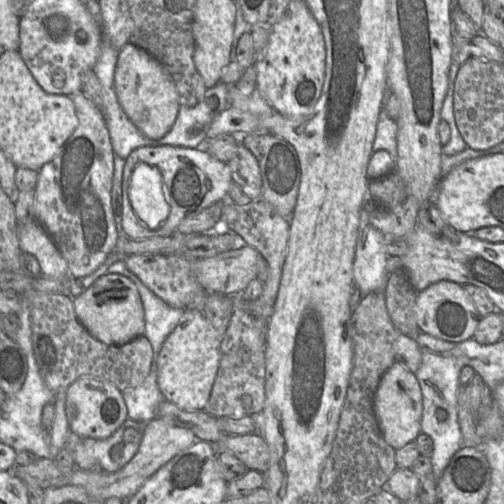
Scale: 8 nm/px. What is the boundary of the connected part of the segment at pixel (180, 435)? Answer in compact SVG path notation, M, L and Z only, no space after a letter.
M155 417L144 424L138 451L121 469L116 472L105 472L76 468L73 471L70 484L83 487L88 495L96 500L106 500L112 497L127 500L161 467L197 441L201 440L190 429L175 425L163 417Z

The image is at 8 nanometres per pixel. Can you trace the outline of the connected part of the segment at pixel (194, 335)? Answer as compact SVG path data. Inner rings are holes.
M186 309L164 341L157 361L157 382L165 400L187 411L204 410L220 363L221 335L202 311Z

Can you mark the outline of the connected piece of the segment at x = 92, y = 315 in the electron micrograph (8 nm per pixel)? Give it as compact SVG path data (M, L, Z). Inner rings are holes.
M122 274L100 276L72 302L77 320L93 337L107 345L124 344L144 333L144 308L139 292L134 282Z

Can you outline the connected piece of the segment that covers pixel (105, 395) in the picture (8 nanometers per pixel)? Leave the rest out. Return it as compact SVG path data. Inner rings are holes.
M81 376L68 386L65 411L70 432L81 438L106 439L128 418L122 391L108 381L91 376Z

